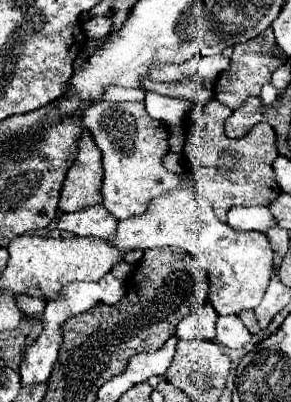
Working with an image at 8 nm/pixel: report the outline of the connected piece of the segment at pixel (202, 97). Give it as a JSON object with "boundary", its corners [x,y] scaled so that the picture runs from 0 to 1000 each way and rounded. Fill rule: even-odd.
{"boundary":[[[488,192],[488,211],[509,226],[536,226],[550,236],[584,236],[584,241],[619,241],[619,246],[653,246],[667,261],[674,256],[715,256],[735,246],[729,226],[694,221],[667,201],[619,201],[619,206],[543,206],[522,201],[515,192]]]}

